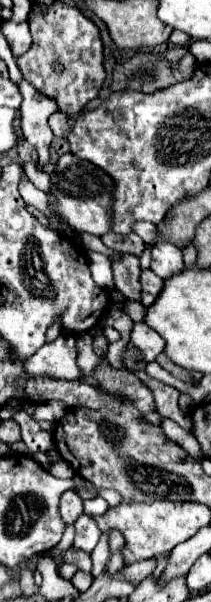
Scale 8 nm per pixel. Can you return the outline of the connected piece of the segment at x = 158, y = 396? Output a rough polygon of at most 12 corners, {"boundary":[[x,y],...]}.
{"boundary":[[140,370],[156,400],[156,410],[186,430],[190,418],[178,408],[178,390]]}

